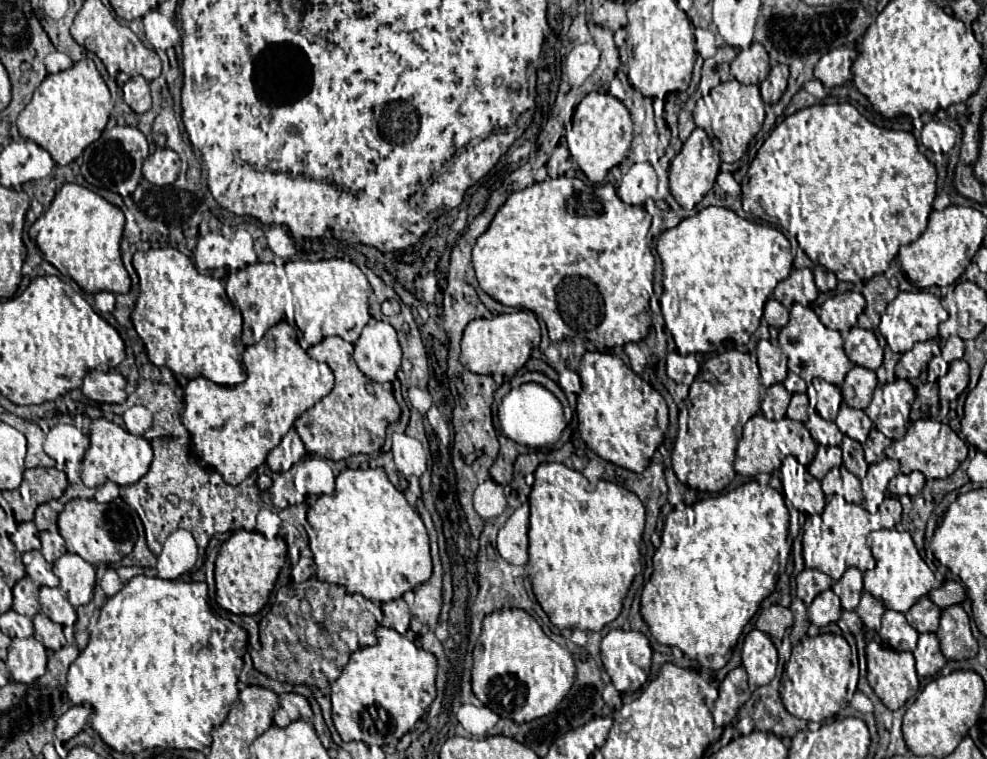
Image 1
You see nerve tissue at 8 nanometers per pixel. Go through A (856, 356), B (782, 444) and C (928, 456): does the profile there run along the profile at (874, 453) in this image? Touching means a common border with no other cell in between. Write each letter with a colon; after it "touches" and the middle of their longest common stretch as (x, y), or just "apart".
A: apart
B: apart
C: touches (885, 448)

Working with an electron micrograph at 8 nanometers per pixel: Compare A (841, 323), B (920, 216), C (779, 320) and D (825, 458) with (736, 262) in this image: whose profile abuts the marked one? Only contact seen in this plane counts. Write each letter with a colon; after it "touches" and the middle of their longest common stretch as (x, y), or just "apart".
A: apart
B: touches (775, 227)
C: touches (763, 307)
D: apart

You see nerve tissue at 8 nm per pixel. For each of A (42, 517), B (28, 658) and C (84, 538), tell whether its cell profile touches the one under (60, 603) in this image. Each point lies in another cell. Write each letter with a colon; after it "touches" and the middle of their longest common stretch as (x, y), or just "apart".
A: apart
B: apart
C: apart

